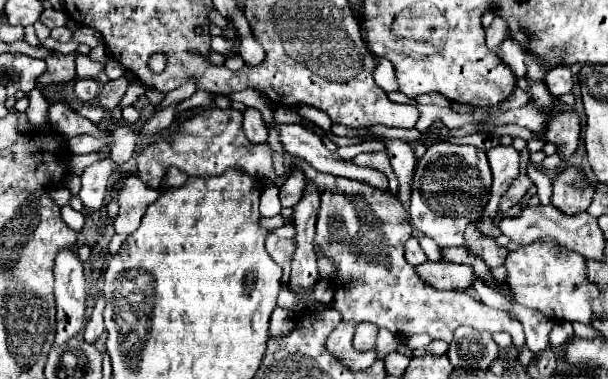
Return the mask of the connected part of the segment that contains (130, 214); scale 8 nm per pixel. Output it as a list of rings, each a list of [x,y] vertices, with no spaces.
[[[137,177],[125,179],[125,189],[117,193],[119,213],[114,219],[114,229],[117,234],[130,235],[141,223],[145,209],[161,195],[161,187],[153,189]]]

